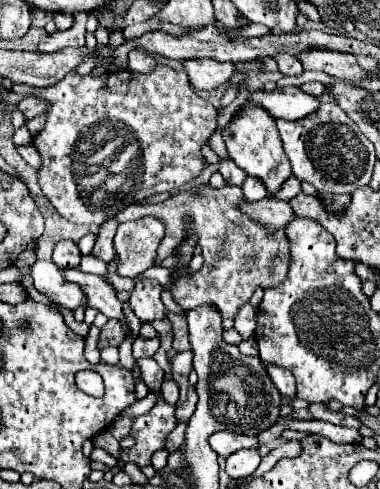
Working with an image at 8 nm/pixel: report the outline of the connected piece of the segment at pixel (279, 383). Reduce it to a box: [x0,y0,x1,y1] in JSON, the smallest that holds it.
[268,365,296,401]

